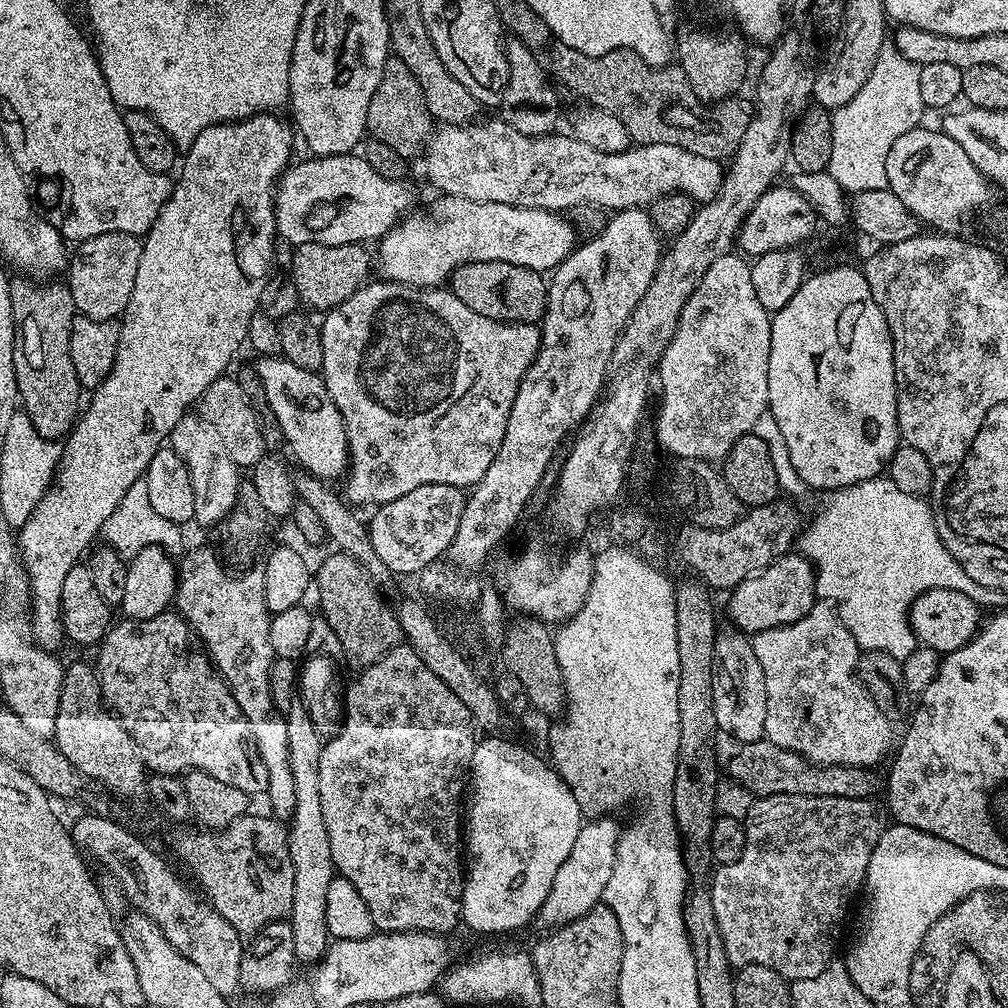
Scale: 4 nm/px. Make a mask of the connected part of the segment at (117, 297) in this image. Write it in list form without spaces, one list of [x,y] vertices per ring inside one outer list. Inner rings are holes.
[[[107,232],[79,241],[75,248],[66,265],[66,283],[77,313],[95,320],[123,317],[124,307],[130,302],[134,290],[134,277],[138,275],[138,258],[142,258],[141,237],[125,232]]]

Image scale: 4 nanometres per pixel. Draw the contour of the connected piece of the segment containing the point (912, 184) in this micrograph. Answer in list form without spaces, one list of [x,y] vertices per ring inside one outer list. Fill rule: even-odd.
[[[917,126],[911,128],[906,134],[902,134],[895,148],[890,150],[886,158],[887,187],[894,194],[898,194],[898,198],[902,198],[902,204],[921,222],[927,227],[928,224],[932,227],[929,229],[940,234],[956,234],[961,231],[959,228],[971,218],[972,211],[987,202],[990,184],[978,170],[978,166],[970,162],[970,154],[966,154],[966,150],[962,150],[962,146],[954,142],[954,138],[950,138],[942,130],[936,129],[935,132],[932,128],[924,127]]]

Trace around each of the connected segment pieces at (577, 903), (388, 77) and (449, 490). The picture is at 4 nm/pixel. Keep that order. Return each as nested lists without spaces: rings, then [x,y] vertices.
[[[596,818],[581,823],[578,838],[574,838],[574,846],[570,846],[570,855],[562,866],[558,866],[554,882],[550,882],[550,894],[546,894],[546,902],[542,902],[535,918],[537,925],[541,924],[544,930],[560,928],[574,922],[574,918],[582,918],[582,914],[603,901],[606,882],[610,882],[610,873],[614,870],[620,833],[621,829],[616,828],[612,818]]]
[[[395,58],[385,62],[378,90],[374,90],[374,98],[370,98],[366,122],[366,132],[371,139],[386,142],[386,146],[398,150],[398,154],[405,158],[419,157],[423,153],[434,131],[434,121],[426,106],[426,98],[422,98],[422,86],[418,86],[414,74],[410,74],[406,62]]]
[[[431,484],[418,486],[394,502],[386,502],[375,509],[372,520],[367,521],[368,537],[374,546],[374,554],[394,574],[404,576],[418,574],[430,562],[441,559],[454,542],[458,522],[462,522],[462,510],[466,499],[465,489]]]

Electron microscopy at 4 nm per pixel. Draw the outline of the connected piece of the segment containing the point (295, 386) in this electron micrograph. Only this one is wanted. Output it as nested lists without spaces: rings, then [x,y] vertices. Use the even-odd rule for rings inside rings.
[[[283,355],[262,356],[255,361],[255,370],[275,417],[281,426],[285,441],[291,446],[296,460],[307,475],[317,478],[343,477],[348,471],[348,439],[346,426],[338,406],[330,398],[323,375],[302,370]]]

